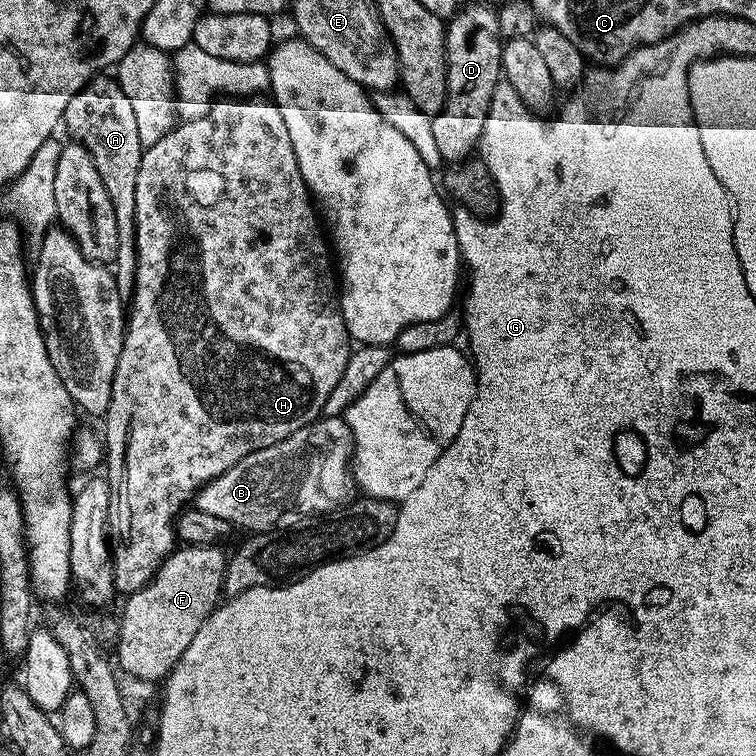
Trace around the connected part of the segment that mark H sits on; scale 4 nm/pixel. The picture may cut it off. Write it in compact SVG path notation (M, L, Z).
M217 99L205 116L177 123L161 140L145 147L142 166L138 166L136 287L130 303L132 308L130 304L122 354L118 358L110 390L110 406L102 417L103 451L106 453L106 466L108 464L106 479L110 486L108 539L112 550L112 583L115 591L123 594L142 590L142 586L150 583L154 573L160 569L160 563L173 552L172 519L180 507L183 509L189 503L187 500L196 490L203 484L211 485L218 474L226 474L226 470L242 462L246 454L263 448L265 444L278 442L294 430L311 424L321 415L326 400L330 398L331 388L337 385L346 368L350 337L344 328L340 309L334 260L322 235L322 224L302 178L302 170L298 170L298 158L294 158L294 146L290 146L286 122L282 122L282 114L271 99Z

